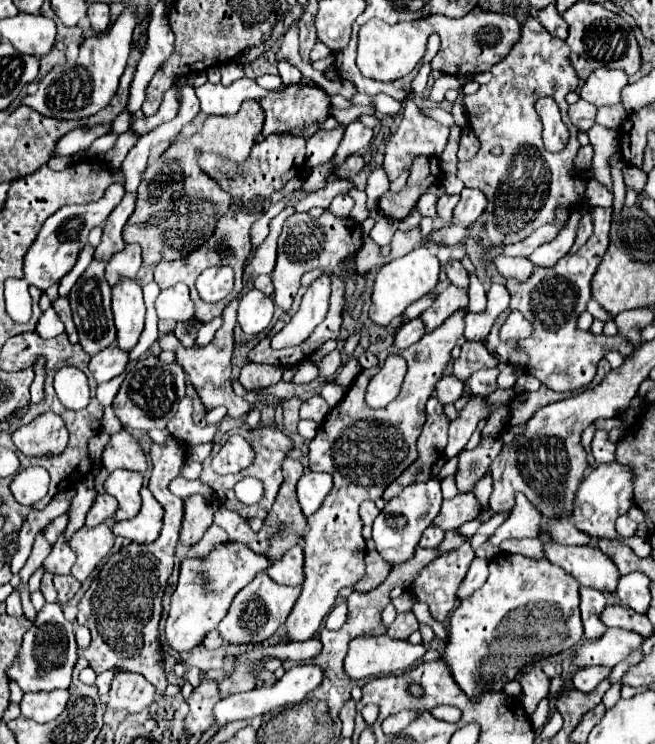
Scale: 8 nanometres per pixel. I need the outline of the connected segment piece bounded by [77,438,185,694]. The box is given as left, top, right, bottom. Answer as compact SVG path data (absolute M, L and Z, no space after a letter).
M169 438L165 446L151 446L151 478L149 490L165 508L165 524L159 538L151 544L135 544L127 542L123 548L113 554L95 582L89 586L85 596L79 602L77 622L91 630L91 646L81 652L89 666L101 674L105 666L119 666L123 658L117 650L135 650L135 672L143 674L157 688L157 694L163 694L167 688L167 676L163 668L163 650L159 644L159 620L161 620L161 598L167 586L167 578L173 570L173 554L179 538L179 526L183 518L183 500L169 492L169 482L179 476L179 468L185 462L185 446Z

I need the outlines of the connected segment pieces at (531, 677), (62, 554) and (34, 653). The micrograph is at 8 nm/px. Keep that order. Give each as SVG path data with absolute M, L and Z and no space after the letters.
M531 668L527 670L521 678L521 688L523 688L523 708L527 714L533 714L537 704L547 698L549 694L549 686L551 686L551 678L541 670L541 668Z
M59 536L59 542L53 546L53 552L43 562L43 570L67 576L73 564L75 564L75 552L69 548L69 544L63 544L63 536Z
M45 604L33 622L33 628L23 636L19 654L7 668L7 678L15 680L23 692L49 692L57 688L69 688L77 658L73 624L67 622L59 604Z

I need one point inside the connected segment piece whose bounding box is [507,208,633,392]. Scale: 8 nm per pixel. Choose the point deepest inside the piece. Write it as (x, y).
(552, 298)

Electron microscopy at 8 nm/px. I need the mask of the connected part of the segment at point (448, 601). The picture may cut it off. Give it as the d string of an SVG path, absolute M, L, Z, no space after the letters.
M467 542L461 548L455 548L451 552L445 552L443 556L439 556L437 560L433 560L429 566L425 566L423 572L419 572L417 580L409 586L409 592L415 594L419 602L425 602L429 606L429 612L431 612L431 616L435 620L443 622L449 616L449 612L455 608L455 604L457 604L455 592L457 592L463 576L467 574L467 568L473 562L473 558L475 558L475 552L473 552L471 544Z

